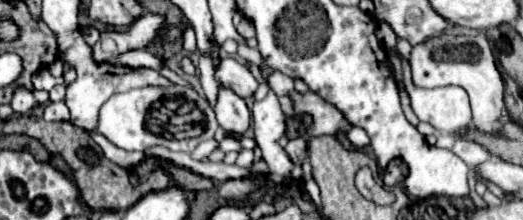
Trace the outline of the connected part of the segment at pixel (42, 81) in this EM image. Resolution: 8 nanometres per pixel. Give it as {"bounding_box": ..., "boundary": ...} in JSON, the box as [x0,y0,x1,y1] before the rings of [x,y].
{"bounding_box":[32,68,64,92],"boundary":[[[43,68],[32,75],[32,83],[35,89],[49,92],[56,84],[63,84],[64,77],[53,77],[47,68]]]}

